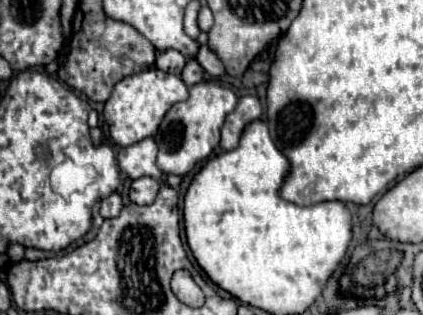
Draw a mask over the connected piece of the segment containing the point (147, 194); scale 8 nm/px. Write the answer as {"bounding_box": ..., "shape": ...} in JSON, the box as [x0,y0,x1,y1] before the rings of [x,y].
{"bounding_box":[129,176,159,206],"shape":[[[143,176],[143,178],[133,180],[129,196],[131,196],[131,202],[143,206],[143,204],[151,204],[155,200],[157,192],[159,192],[159,182],[149,176]]]}

